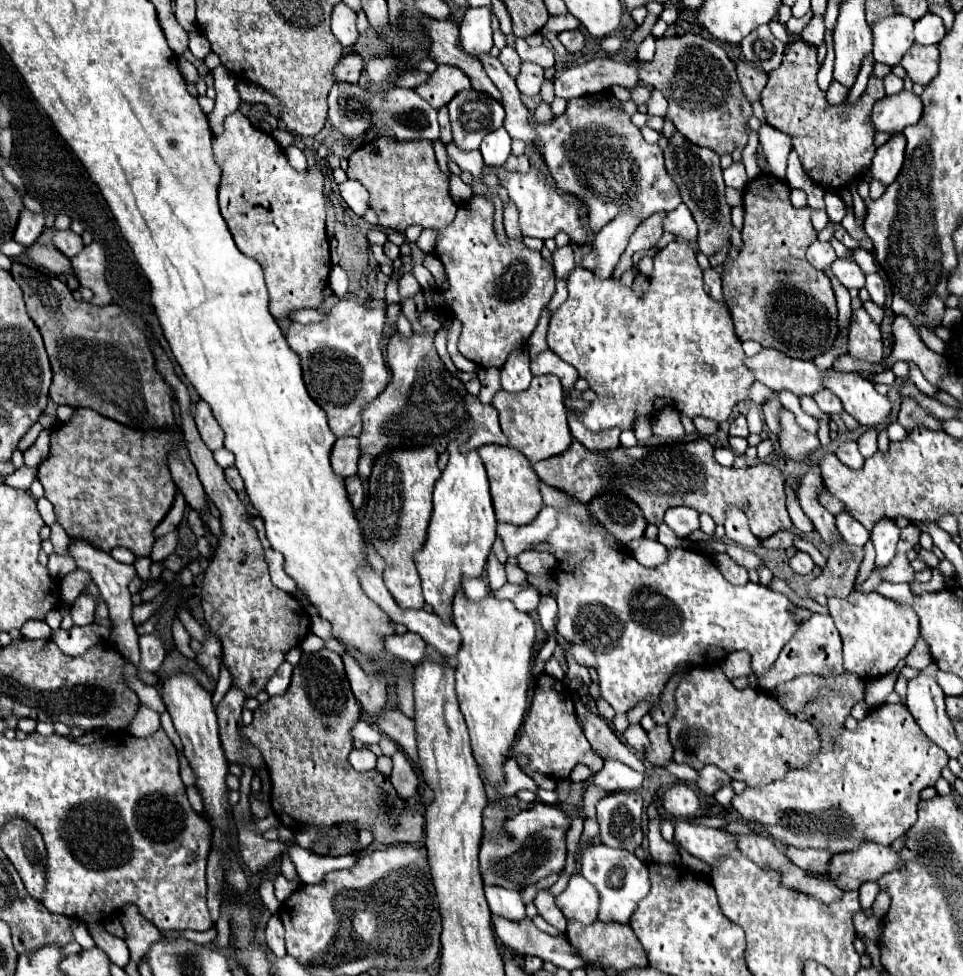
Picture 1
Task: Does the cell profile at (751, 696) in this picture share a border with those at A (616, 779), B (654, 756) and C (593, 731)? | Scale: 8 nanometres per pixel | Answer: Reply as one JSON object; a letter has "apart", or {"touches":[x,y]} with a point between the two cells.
{"A":"apart","B":{"touches":[670,742]},"C":"apart"}

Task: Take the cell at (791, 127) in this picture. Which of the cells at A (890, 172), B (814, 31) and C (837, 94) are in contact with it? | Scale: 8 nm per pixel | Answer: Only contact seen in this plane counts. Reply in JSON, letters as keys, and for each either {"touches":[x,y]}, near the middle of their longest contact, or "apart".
{"A":{"touches":[872,157]},"B":{"touches":[807,41]},"C":{"touches":[830,103]}}

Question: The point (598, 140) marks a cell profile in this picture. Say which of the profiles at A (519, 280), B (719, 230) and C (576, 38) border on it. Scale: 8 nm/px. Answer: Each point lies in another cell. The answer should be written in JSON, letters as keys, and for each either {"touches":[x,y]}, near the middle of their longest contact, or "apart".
{"A":"apart","B":{"touches":[671,176]},"C":"apart"}

